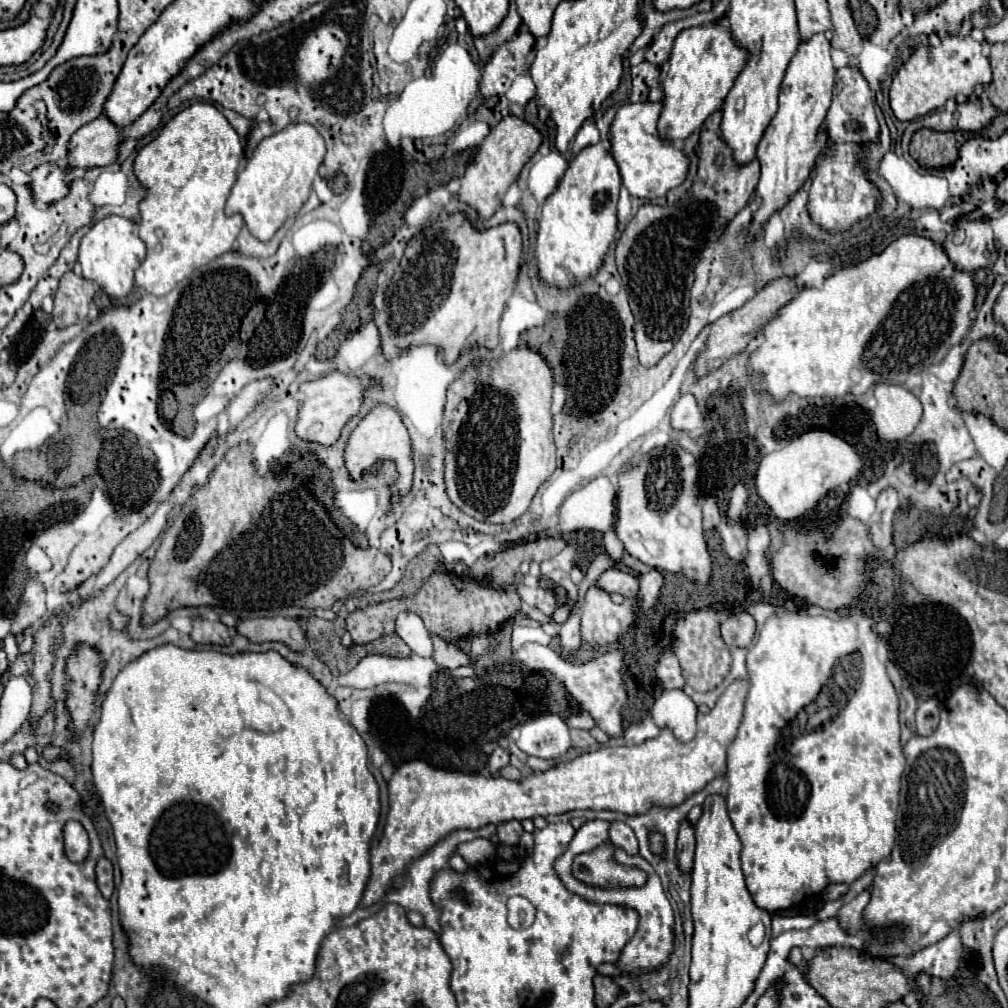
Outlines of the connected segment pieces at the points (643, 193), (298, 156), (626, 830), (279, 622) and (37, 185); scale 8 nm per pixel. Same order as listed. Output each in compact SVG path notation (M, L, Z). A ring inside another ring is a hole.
M626 103L618 109L616 119L610 127L610 143L612 143L612 155L620 167L622 185L630 191L634 197L662 197L666 191L682 185L682 181L688 175L690 157L674 147L670 139L660 137L658 133L658 117L662 113L662 103Z
M290 123L282 131L262 139L246 159L244 171L240 171L230 191L226 215L242 213L250 233L260 241L268 241L278 227L306 203L324 153L324 139L310 123Z
M612 822L612 823L620 823L620 839L616 839L616 845L618 845L618 847L622 847L628 854L636 855L639 852L638 842L632 829L622 822Z
M254 617L254 619L240 619L236 631L256 643L260 641L282 641L294 651L306 649L306 635L304 629L300 631L298 621L290 617Z
M44 163L36 169L30 171L30 191L32 199L40 203L54 203L60 201L68 193L68 183L66 183L66 173L70 169L56 165L56 163Z

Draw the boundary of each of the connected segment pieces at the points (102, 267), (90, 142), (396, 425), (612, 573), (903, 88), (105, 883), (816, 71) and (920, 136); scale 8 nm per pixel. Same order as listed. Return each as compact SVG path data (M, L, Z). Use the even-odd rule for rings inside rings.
M108 215L96 221L88 233L80 241L78 261L82 265L82 277L92 279L98 287L102 287L110 297L124 297L134 287L134 269L146 257L146 243L136 233L136 223L120 217Z
M104 115L80 127L70 139L70 151L66 155L66 167L90 169L106 167L116 161L116 147L122 139L122 131L110 123Z
M378 405L374 407L362 421L360 425L352 431L348 445L346 445L346 467L350 471L352 479L358 479L360 473L364 473L366 469L370 469L378 459L392 459L398 465L398 479L394 483L394 495L404 495L410 485L412 485L412 457L410 457L410 439L408 439L408 431L402 425L400 417L396 415L396 411Z
M608 569L600 575L600 579L596 581L598 587L602 587L604 591L612 593L620 593L624 597L636 597L638 595L638 577L618 571L618 569Z
M946 33L940 37L940 45L918 43L912 47L910 59L896 71L890 85L890 107L900 121L912 121L914 117L926 115L936 107L942 107L956 93L970 95L976 85L990 83L990 63L982 53L982 43L974 41L970 35L964 37L960 33ZM932 55L932 61L930 61Z
M102 857L96 865L96 883L102 893L110 893L110 879L114 879L112 877L112 863L106 857Z
M812 35L810 39L806 39L806 43L800 41L794 59L790 59L790 67L786 69L778 95L778 111L770 121L770 127L766 127L756 151L756 157L762 165L756 195L762 197L762 205L752 217L752 233L760 233L770 215L782 209L790 195L802 187L818 155L826 147L828 135L824 129L824 121L832 103L832 89L836 79L830 49L832 45L830 39L826 39L826 35Z
M920 129L912 135L910 155L924 167L940 167L952 163L952 151L964 143L964 131L930 131Z

